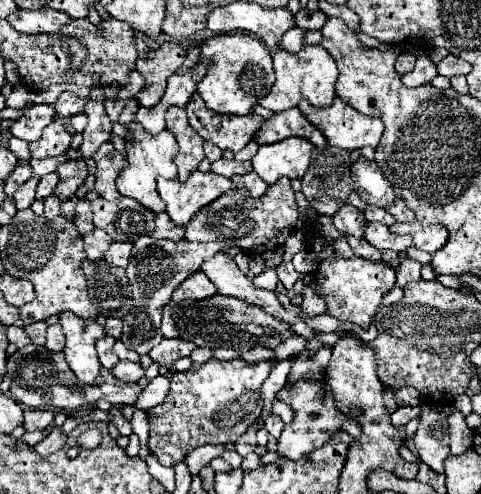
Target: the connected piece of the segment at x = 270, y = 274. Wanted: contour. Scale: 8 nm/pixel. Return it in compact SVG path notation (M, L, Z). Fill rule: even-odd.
M268 268L268 270L262 272L260 276L256 276L252 282L254 282L258 288L264 288L264 290L276 290L276 284L278 284L276 268Z

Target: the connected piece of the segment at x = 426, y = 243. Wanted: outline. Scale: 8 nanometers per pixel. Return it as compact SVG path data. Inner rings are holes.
M414 220L414 222L394 222L390 226L390 232L392 234L408 234L408 236L412 236L414 248L430 252L430 254L440 250L448 240L448 230L444 226L440 226L440 224L424 226L418 220Z

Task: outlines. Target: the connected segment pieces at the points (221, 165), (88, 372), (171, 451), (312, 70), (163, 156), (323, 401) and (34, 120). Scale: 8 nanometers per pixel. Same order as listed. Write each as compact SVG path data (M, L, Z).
M216 160L212 164L212 172L220 174L220 176L226 176L226 178L232 178L236 174L246 174L246 172L252 172L252 164L250 162L238 162L238 160Z
M72 312L60 314L60 326L66 338L64 354L70 370L84 384L94 384L100 374L100 362L96 354L96 340L104 336L104 328L94 320L82 320Z
M210 358L204 364L194 362L192 370L172 374L174 396L166 396L164 404L148 410L148 420L150 420L148 450L152 452L152 456L156 456L156 460L162 466L174 466L190 450L202 444L236 442L248 430L248 426L260 416L264 408L262 396L260 396L260 404L256 398L260 386L270 376L272 368L274 366L268 362L248 364L240 358L228 362Z
M304 46L298 54L288 54L284 50L278 50L274 54L274 72L276 72L276 82L268 92L268 96L260 100L262 108L268 108L272 112L282 112L288 108L296 108L302 98L316 108L326 108L336 98L334 84L338 78L338 68L332 56L322 46Z
M132 122L128 126L128 132L132 132L132 136L134 136L132 142L126 142L126 150L128 150L128 156L126 158L128 158L130 164L128 164L128 168L122 170L122 174L116 180L118 192L122 196L128 196L128 198L138 200L140 204L144 204L154 214L164 212L166 210L166 204L164 204L164 200L160 198L160 194L156 190L156 178L158 176L176 178L176 164L174 164L174 156L178 152L176 138L168 130L152 136L152 134L144 132L144 128L138 122Z
M300 380L290 388L282 388L276 394L276 398L284 400L286 404L292 404L292 408L296 412L292 424L284 426L280 438L276 440L276 452L288 460L300 460L302 456L306 456L314 448L320 448L322 444L326 444L330 440L330 436L334 432L340 430L340 422L350 420L346 414L342 414L336 408L336 402L332 400L332 388L328 388L326 380L320 380L320 382Z
M40 104L24 110L24 114L10 124L10 132L16 138L22 138L26 142L34 142L42 136L42 130L52 122L54 108Z

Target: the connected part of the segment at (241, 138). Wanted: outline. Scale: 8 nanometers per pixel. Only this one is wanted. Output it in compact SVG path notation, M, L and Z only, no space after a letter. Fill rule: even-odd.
M194 94L186 106L188 120L192 128L204 138L214 142L220 150L232 150L232 138L236 148L244 148L256 134L256 130L264 124L264 118L256 114L248 116L210 116L208 108L200 100L198 94Z

